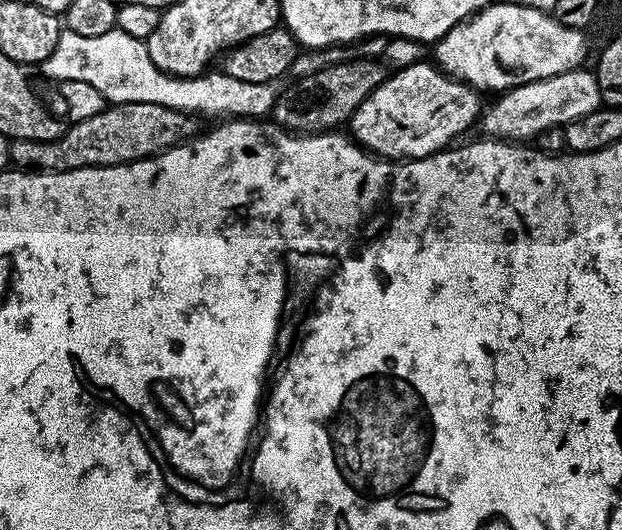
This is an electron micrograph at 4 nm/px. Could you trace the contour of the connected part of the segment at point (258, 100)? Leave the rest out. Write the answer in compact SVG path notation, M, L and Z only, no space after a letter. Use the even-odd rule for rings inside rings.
M118 28L94 37L80 36L61 29L57 47L41 63L40 70L54 79L54 82L85 81L102 92L105 101L113 105L154 103L191 114L228 112L224 115L262 118L271 113L282 89L279 81L247 83L246 80L226 76L222 70L207 70L198 77L173 77L157 68L143 39L127 36Z

